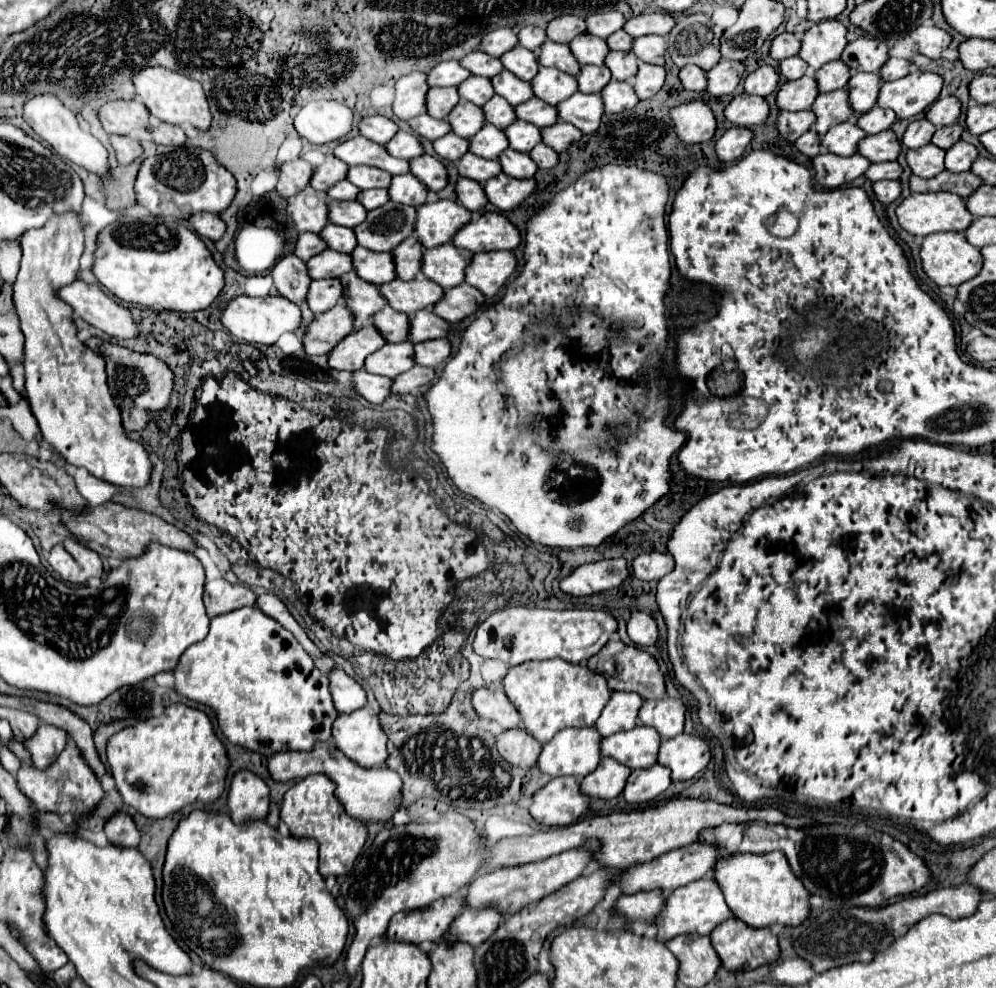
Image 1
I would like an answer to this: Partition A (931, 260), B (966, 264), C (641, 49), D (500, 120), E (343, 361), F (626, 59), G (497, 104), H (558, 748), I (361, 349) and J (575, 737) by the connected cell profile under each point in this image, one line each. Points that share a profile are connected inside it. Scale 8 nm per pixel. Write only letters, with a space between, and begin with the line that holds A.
A B
C
D G
E I
F
H J

